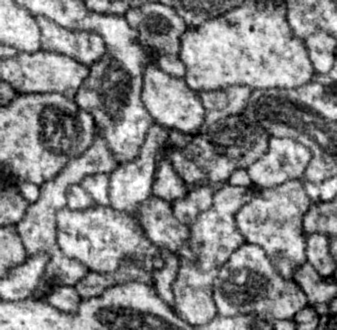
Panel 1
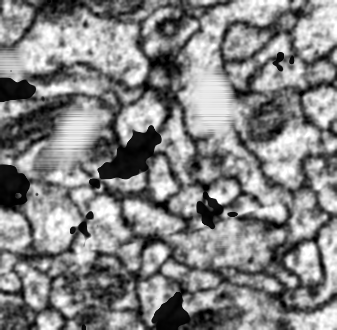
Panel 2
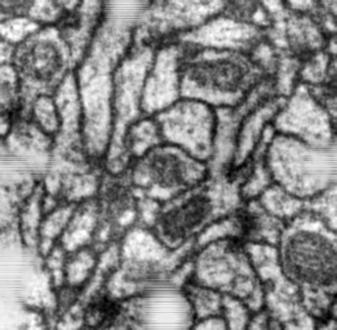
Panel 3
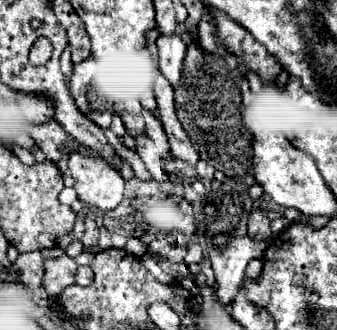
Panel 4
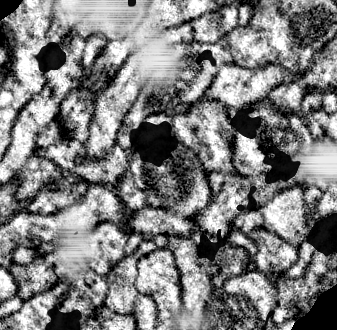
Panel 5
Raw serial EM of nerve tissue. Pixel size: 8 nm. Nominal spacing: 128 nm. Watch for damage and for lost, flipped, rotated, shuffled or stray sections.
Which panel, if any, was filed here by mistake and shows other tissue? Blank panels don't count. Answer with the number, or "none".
4

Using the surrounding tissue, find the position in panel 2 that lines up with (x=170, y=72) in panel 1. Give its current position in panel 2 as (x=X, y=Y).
(x=155, y=75)

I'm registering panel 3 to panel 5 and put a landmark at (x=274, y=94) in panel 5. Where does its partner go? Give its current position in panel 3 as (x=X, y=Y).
(x=214, y=46)

